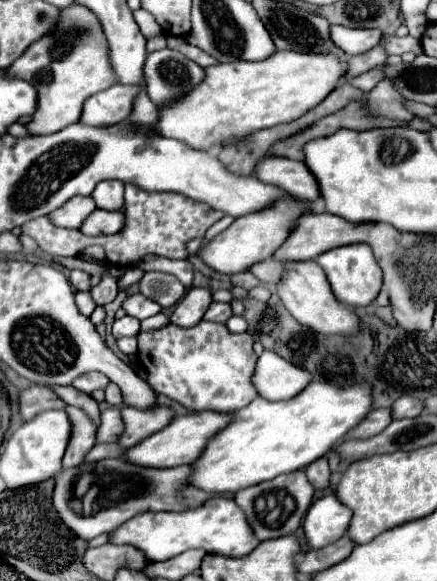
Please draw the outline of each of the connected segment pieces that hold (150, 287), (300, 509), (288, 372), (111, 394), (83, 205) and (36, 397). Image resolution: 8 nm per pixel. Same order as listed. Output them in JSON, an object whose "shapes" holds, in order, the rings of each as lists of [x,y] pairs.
{"shapes":[[[[151,271],[141,277],[139,293],[145,295],[147,299],[159,303],[161,307],[171,307],[185,295],[185,287],[179,283],[177,277],[173,277],[169,273]]],[[[303,471],[279,475],[271,481],[263,481],[259,485],[253,485],[235,493],[235,503],[243,509],[251,525],[251,531],[259,541],[291,535],[301,525],[311,501],[313,501],[313,487],[307,481]]],[[[263,351],[251,381],[259,397],[267,401],[283,401],[295,397],[295,393],[301,393],[305,385],[311,381],[311,375],[283,361],[277,353]]],[[[110,382],[105,389],[105,400],[111,405],[119,405],[123,402],[123,396],[119,387]]],[[[73,197],[67,203],[63,203],[59,209],[51,211],[47,217],[57,227],[71,227],[77,229],[81,221],[95,209],[95,203],[91,197]]],[[[31,385],[29,389],[23,389],[19,393],[19,411],[23,421],[33,419],[35,415],[47,411],[47,409],[63,409],[65,403],[43,385]]]]}

